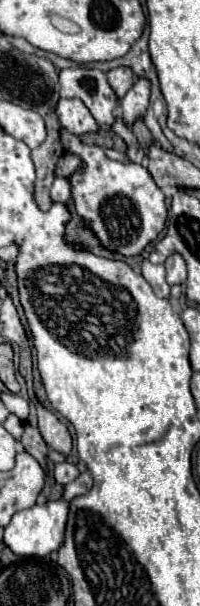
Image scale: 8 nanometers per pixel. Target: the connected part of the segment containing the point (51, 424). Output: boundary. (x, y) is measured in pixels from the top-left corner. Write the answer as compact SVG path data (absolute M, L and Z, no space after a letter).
M31 396L35 408L37 408L37 418L39 418L39 432L43 436L43 440L47 442L49 448L61 452L61 454L69 454L71 452L71 434L67 430L67 426L47 408L43 408L33 396Z

